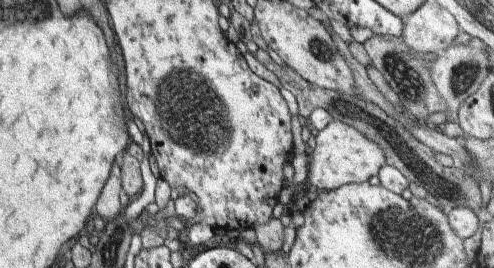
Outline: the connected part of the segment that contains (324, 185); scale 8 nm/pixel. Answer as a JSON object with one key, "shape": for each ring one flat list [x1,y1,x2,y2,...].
{"shape":[[334,119,317,133,307,180,319,192,329,191,345,184,368,182,371,177,378,175,383,165,386,165,385,153,377,143,371,143,366,135,352,125]]}

